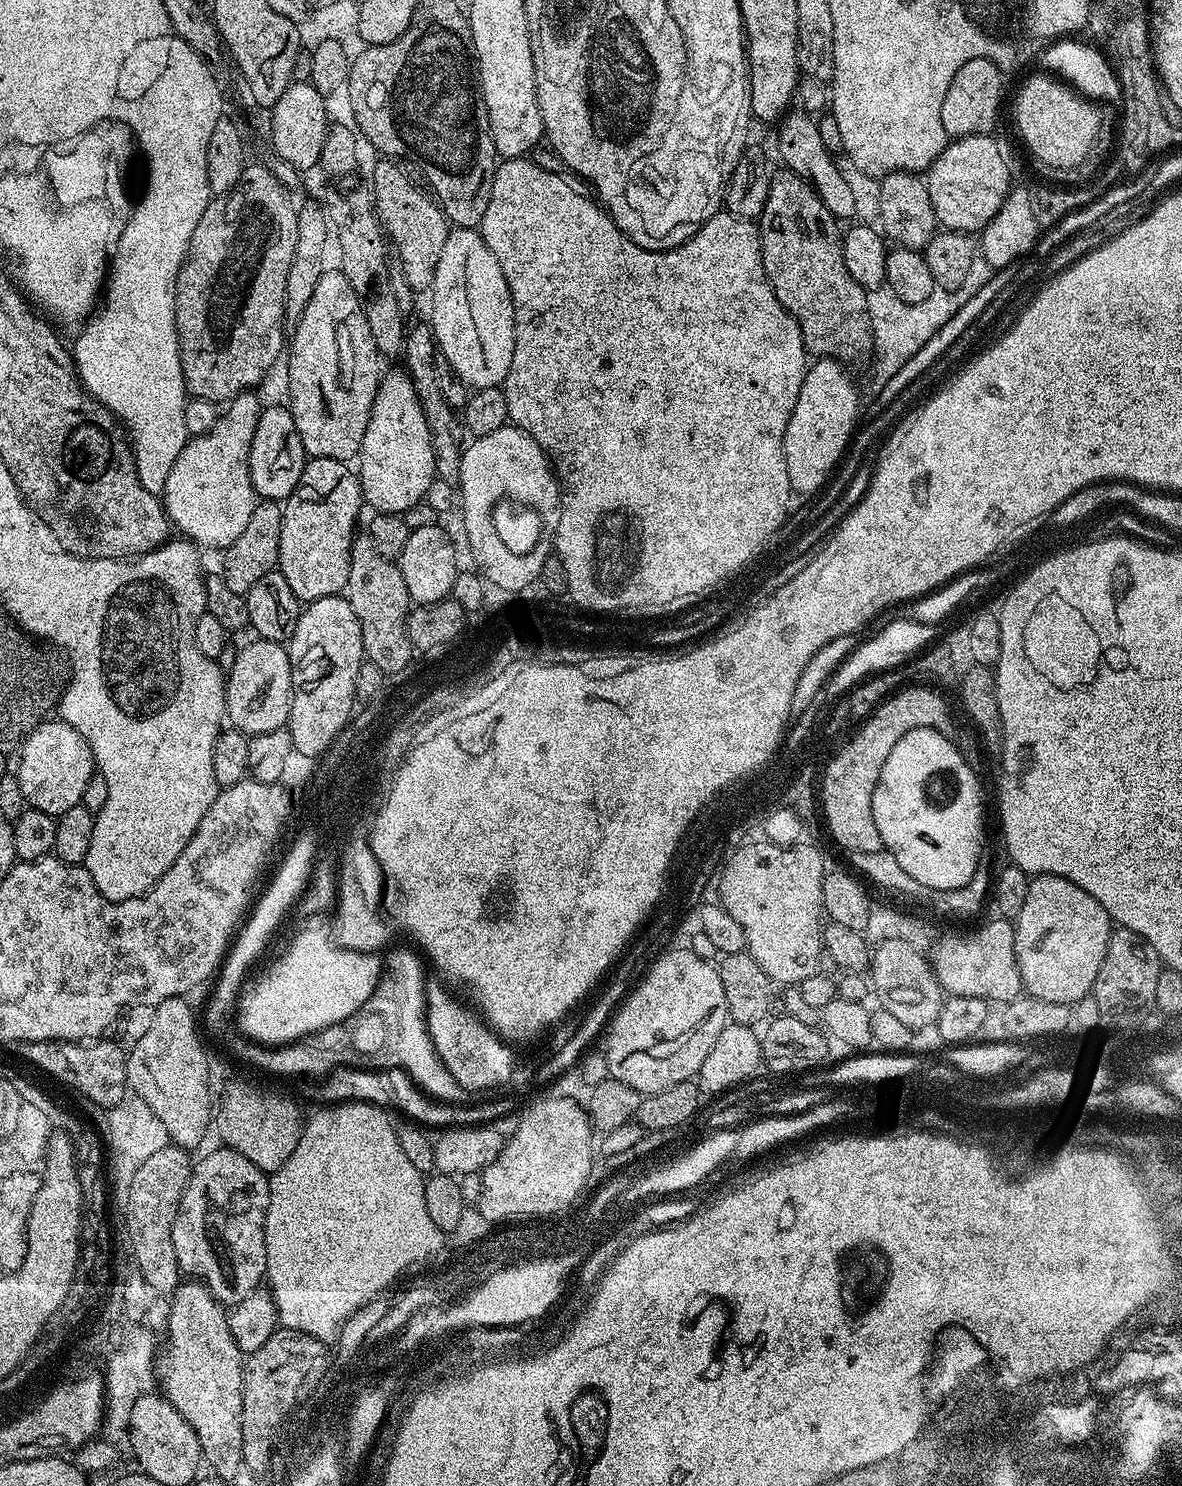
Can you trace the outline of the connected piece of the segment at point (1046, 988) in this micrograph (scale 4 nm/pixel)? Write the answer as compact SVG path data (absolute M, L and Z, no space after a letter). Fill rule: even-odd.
M1040 874L1029 879L1026 902L1014 917L1014 927L1020 982L1027 995L1073 1005L1095 989L1114 925L1086 890L1057 876Z

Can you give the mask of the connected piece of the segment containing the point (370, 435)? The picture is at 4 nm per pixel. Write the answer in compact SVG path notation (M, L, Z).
M385 371L380 378L378 394L374 398L374 406L370 410L370 422L366 422L366 438L362 438L362 446L358 457L358 475L360 477L360 494L365 505L373 509L373 513L394 512L402 514L410 510L410 506L421 503L430 490L430 482L437 479L434 466L434 446L430 438L430 426L426 426L426 414L418 402L418 394L412 385L407 371Z

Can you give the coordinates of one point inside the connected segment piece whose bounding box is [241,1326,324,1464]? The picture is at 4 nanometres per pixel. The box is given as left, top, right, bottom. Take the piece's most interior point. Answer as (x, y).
(287, 1365)

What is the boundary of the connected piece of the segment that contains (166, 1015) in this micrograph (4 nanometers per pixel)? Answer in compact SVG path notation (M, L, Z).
M179 996L155 1005L151 1012L152 1021L144 1028L148 1036L140 1032L135 1037L140 1048L132 1044L127 1053L128 1087L161 1119L171 1143L179 1148L196 1150L214 1120L214 1088L207 1076L208 1052L200 1041L198 1016Z

